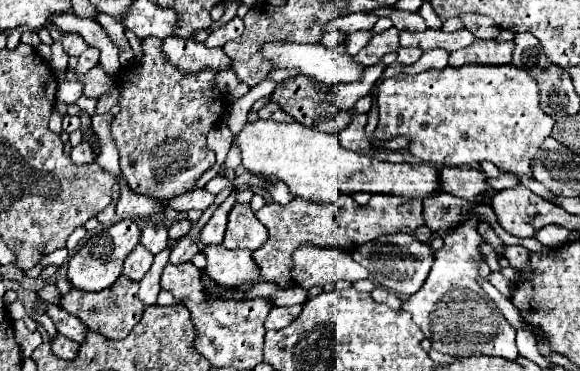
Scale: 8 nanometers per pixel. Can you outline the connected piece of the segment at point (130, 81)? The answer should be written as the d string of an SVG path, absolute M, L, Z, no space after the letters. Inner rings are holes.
M146 37L142 41L142 53L142 63L124 69L122 75L116 79L116 83L122 85L122 95L118 101L120 111L114 115L110 131L120 151L122 177L126 179L130 191L152 199L172 199L192 191L196 181L216 163L214 151L206 147L206 135L222 119L226 111L226 101L224 93L212 87L214 71L200 71L194 75L182 75L180 71L174 71L174 67L166 63L160 51L160 39ZM170 151L176 151L180 155L170 159Z

